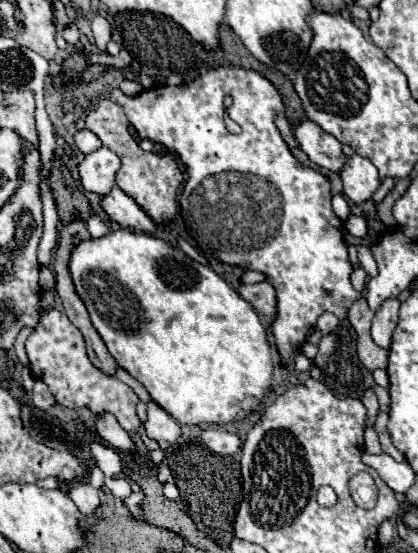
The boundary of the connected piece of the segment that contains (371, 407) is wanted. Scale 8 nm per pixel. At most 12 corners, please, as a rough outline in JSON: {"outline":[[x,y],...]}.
{"outline":[[372,389],[364,393],[362,403],[368,409],[366,425],[374,425],[378,399]]}

